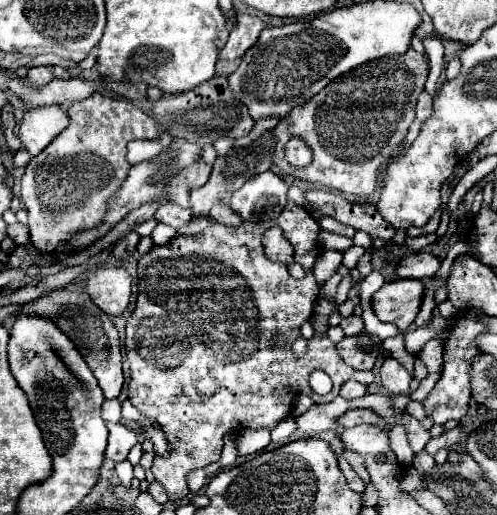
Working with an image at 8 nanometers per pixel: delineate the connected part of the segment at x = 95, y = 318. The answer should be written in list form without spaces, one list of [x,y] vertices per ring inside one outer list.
[[[65,287],[65,289],[55,289],[49,291],[47,295],[29,301],[21,305],[19,315],[37,315],[47,321],[51,321],[57,329],[61,329],[79,349],[83,359],[87,361],[89,369],[99,381],[99,387],[103,389],[103,395],[107,399],[119,397],[121,385],[123,385],[123,371],[121,371],[121,349],[119,349],[119,335],[113,327],[113,317],[103,313],[85,291]]]

